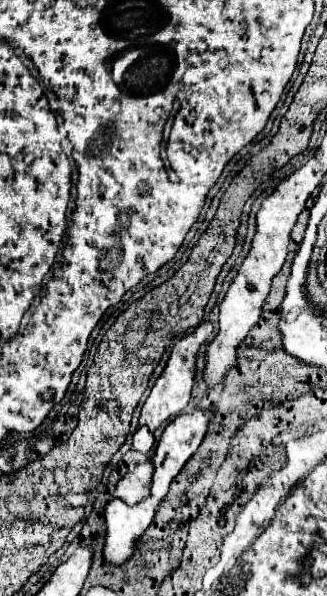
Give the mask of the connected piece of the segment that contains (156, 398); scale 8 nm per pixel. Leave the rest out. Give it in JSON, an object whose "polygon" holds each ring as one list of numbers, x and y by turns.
{"polygon":[[201,323,197,329,193,329,189,335,181,337,175,345,173,345,173,351,171,351,171,357,161,373,161,377,155,381,143,409,141,409,141,417,139,417,139,425,145,425,149,427,151,433,155,433,155,429,159,429,165,421,177,417,189,403,191,399,191,387,193,387,193,377,195,377,195,357,197,357,197,351,201,347,203,341,207,341,213,333,213,325,211,323]]}

